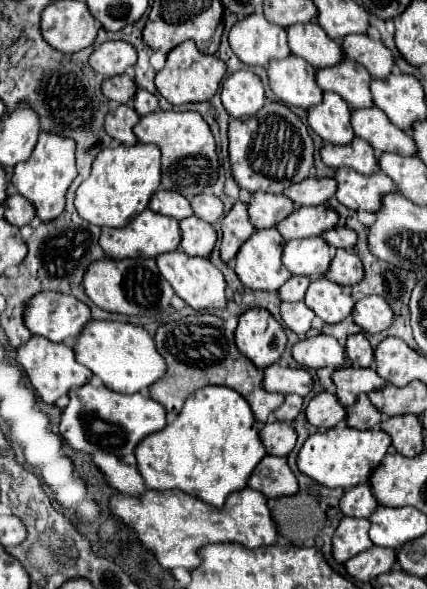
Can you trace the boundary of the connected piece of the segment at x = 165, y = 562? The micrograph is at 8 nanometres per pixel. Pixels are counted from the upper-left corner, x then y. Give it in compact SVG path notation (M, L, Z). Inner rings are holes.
M251 487L233 493L221 509L193 495L189 497L187 493L177 489L147 491L141 499L119 493L111 497L109 505L111 505L111 513L117 519L121 519L125 525L133 527L143 547L153 551L159 565L169 571L175 567L195 569L201 563L201 555L199 555L201 547L209 543L237 541L249 549L257 549L257 547L273 545L279 539L277 523L267 505L267 497L261 495L261 491L253 491Z

